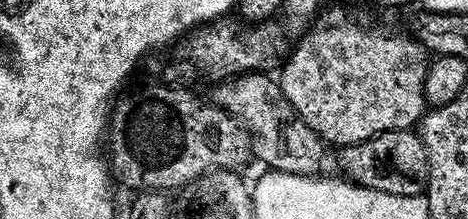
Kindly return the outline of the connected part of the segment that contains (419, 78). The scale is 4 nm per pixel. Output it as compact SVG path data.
M333 25L330 29L313 29L301 41L301 46L289 57L289 62L285 65L285 70L279 76L281 90L285 92L285 98L291 103L291 107L299 107L297 114L306 123L311 123L311 128L316 131L321 140L330 146L344 147L347 145L358 145L364 141L375 139L384 133L404 133L420 126L426 112L427 102L425 100L425 84L429 74L431 64L430 54L424 45L412 35L404 37L401 33L376 33L373 29L364 29L361 25Z

